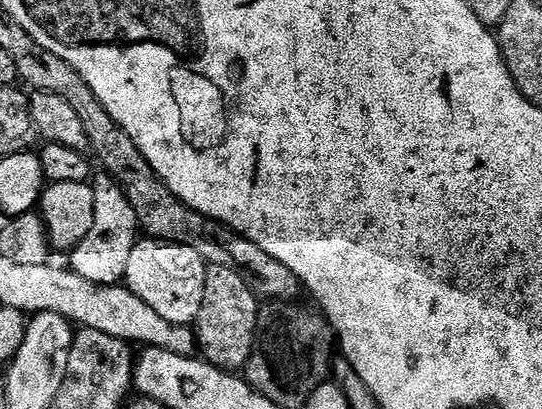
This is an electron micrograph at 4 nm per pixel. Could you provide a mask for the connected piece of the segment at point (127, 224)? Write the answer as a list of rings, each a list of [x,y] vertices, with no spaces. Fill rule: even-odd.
[[[99,173],[93,179],[93,226],[85,241],[81,241],[70,252],[70,270],[75,271],[85,281],[93,281],[102,287],[114,287],[127,278],[129,256],[141,238],[141,228],[137,213],[133,213],[129,197],[112,175]]]

